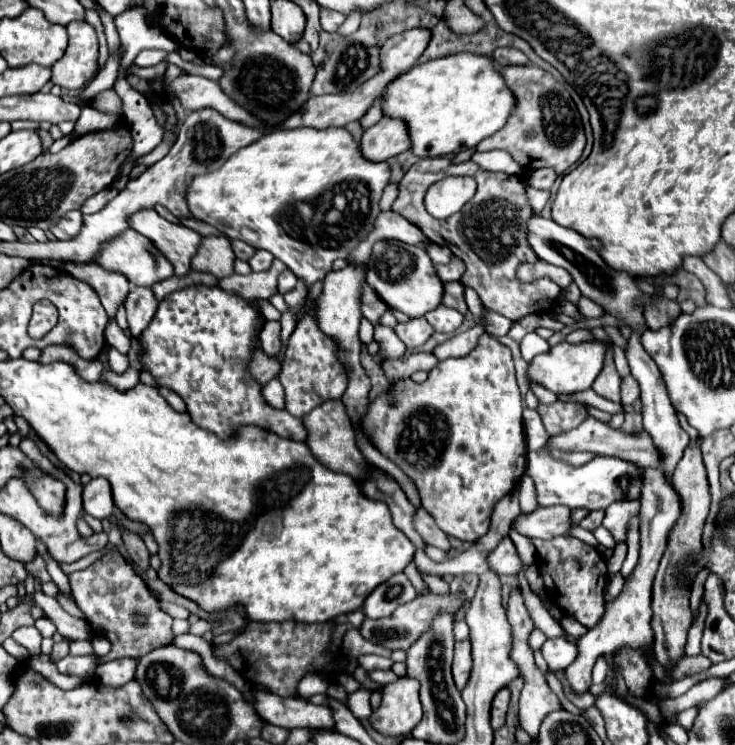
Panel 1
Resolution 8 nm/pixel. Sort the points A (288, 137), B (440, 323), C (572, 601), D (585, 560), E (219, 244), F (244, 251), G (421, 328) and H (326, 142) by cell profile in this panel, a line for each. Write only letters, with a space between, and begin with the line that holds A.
A H
B
C D
E
F
G

